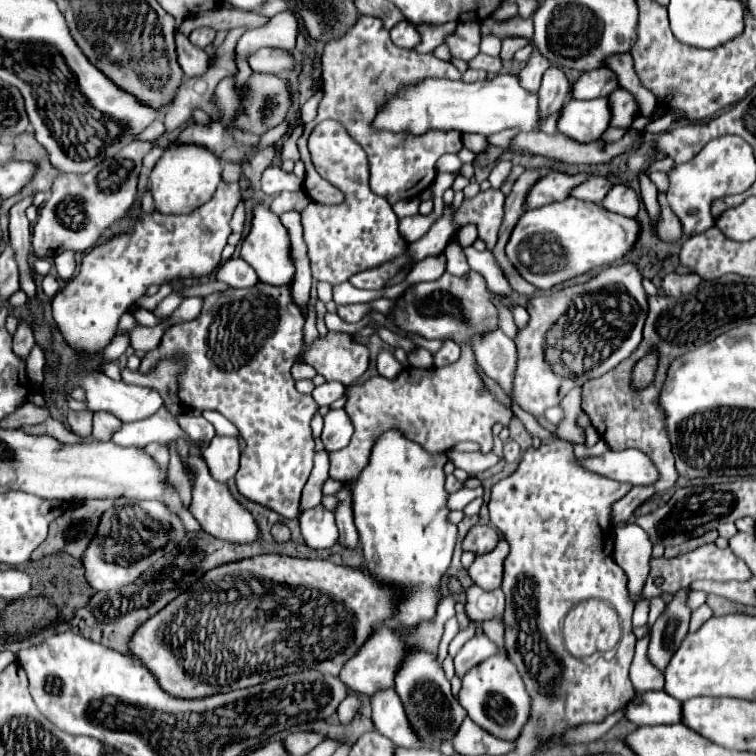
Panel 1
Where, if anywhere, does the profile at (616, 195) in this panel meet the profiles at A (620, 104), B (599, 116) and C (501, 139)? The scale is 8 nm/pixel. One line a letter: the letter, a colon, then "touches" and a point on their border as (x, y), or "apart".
A: apart
B: apart
C: apart

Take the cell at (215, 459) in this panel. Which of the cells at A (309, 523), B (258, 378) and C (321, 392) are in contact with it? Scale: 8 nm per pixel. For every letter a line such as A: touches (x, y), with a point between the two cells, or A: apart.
A: apart
B: touches (239, 464)
C: apart

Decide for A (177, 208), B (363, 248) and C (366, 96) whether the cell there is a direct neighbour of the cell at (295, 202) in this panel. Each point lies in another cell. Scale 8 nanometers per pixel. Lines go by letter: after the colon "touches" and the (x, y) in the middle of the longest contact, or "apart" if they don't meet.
A: apart
B: touches (305, 206)
C: touches (307, 195)

